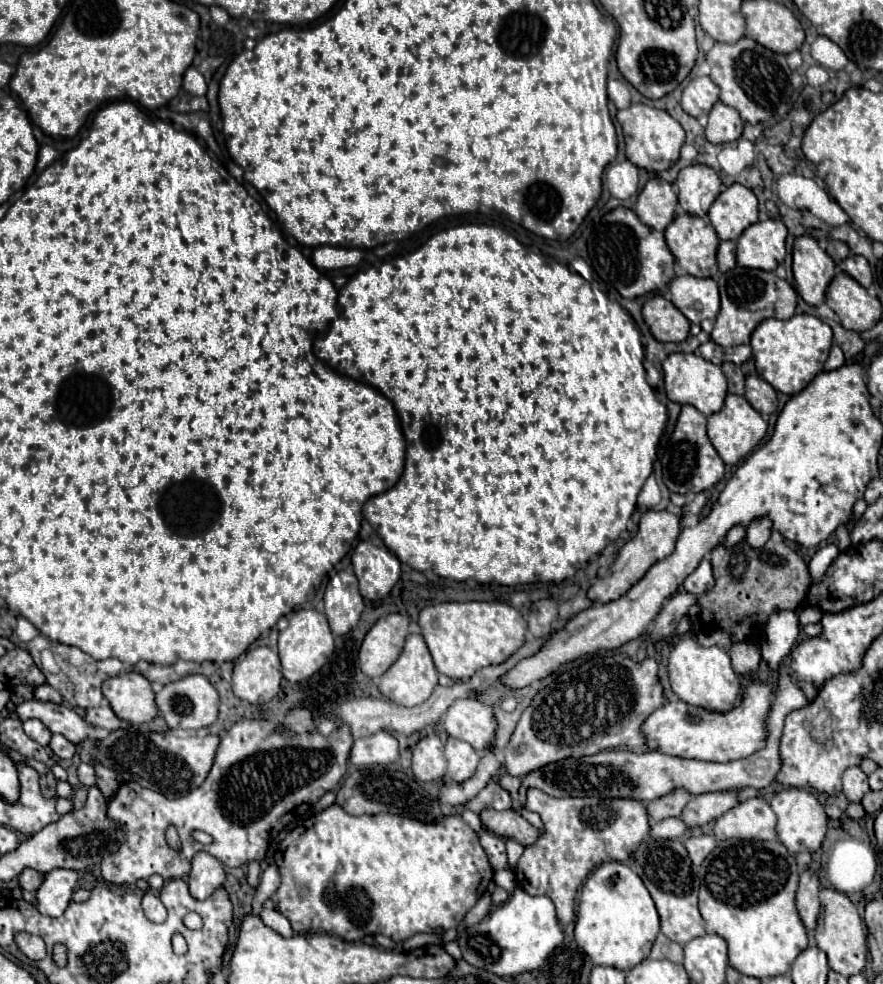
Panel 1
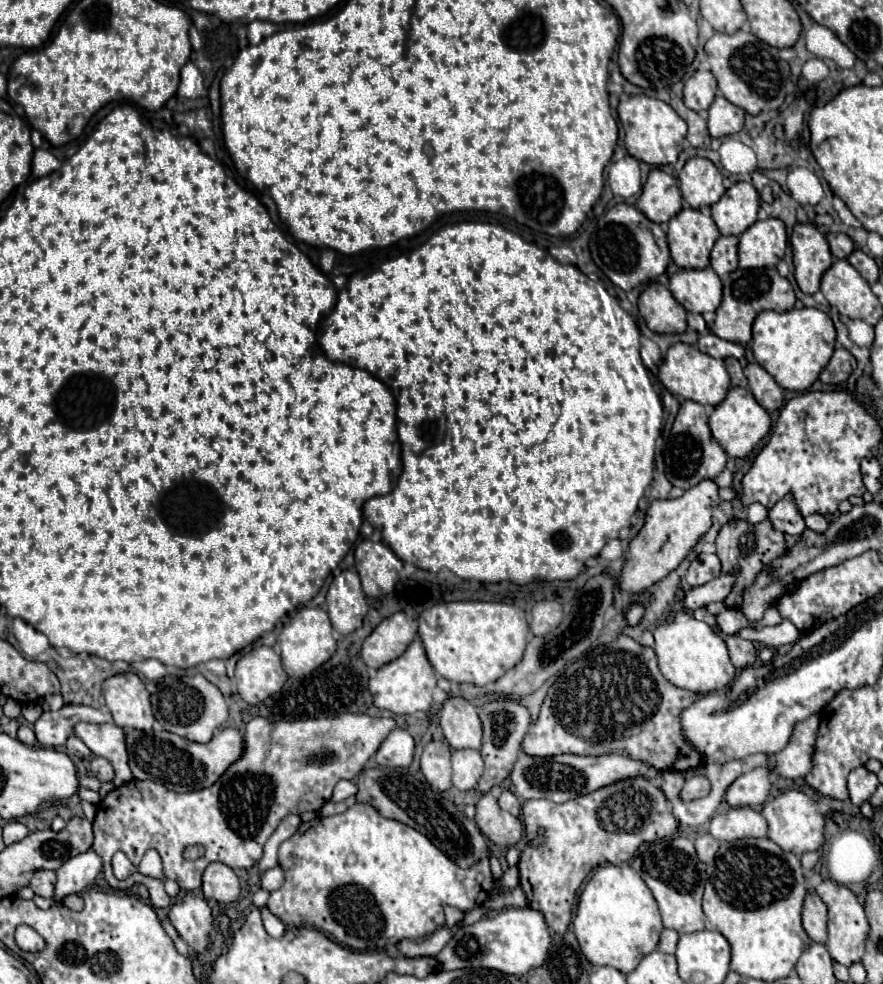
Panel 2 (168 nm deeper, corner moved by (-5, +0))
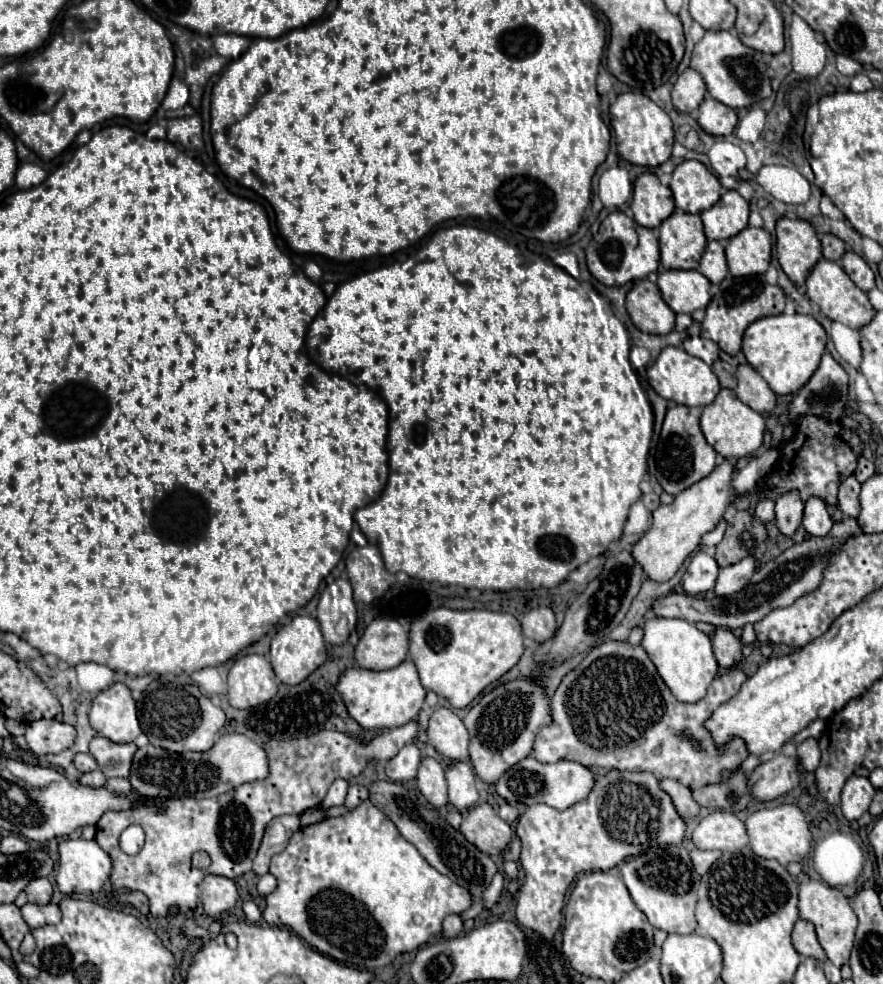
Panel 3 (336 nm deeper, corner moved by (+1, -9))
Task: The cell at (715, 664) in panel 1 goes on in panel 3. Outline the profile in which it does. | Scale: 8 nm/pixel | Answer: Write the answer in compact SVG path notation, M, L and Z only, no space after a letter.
M654 618L644 624L642 648L654 662L658 674L680 702L698 702L706 696L706 690L720 666L712 652L712 640L708 634L700 632L694 624L678 618Z

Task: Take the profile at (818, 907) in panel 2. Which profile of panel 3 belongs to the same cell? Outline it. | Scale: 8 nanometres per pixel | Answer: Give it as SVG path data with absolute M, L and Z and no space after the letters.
M800 918L794 924L792 944L802 956L810 956L810 958L816 958L816 960L826 960L824 948L818 944L818 936L814 932L814 924L810 924L808 920Z

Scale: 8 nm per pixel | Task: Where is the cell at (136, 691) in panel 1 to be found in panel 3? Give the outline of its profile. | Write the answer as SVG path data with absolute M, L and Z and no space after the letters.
M124 682L102 690L90 708L92 728L112 742L132 742L142 734L136 702Z

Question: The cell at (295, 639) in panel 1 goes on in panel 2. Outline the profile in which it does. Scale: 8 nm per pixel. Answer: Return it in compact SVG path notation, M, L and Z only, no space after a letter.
M302 607L292 617L290 625L286 625L278 637L282 649L282 665L290 677L306 677L324 661L328 661L336 651L336 639L332 637L332 625L328 613L320 607Z

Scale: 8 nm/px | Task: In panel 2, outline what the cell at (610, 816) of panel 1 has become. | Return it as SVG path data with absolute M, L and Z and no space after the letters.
M644 775L616 781L562 805L548 799L526 801L522 813L526 839L534 839L538 829L544 831L546 839L542 845L526 845L522 851L518 861L520 885L526 893L528 907L540 911L554 933L566 933L572 921L576 891L592 867L630 861L642 843L674 835L678 829L664 791Z

